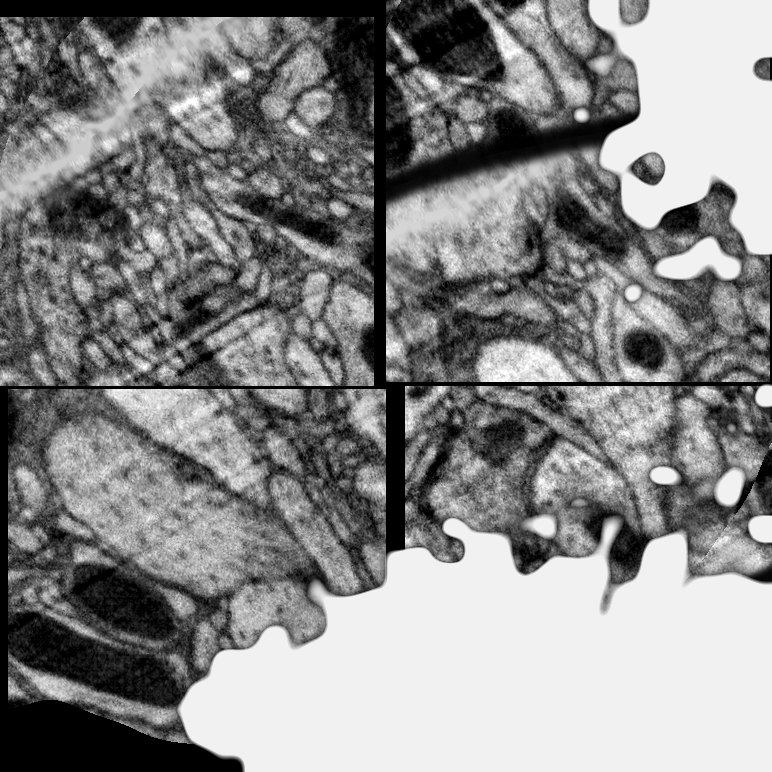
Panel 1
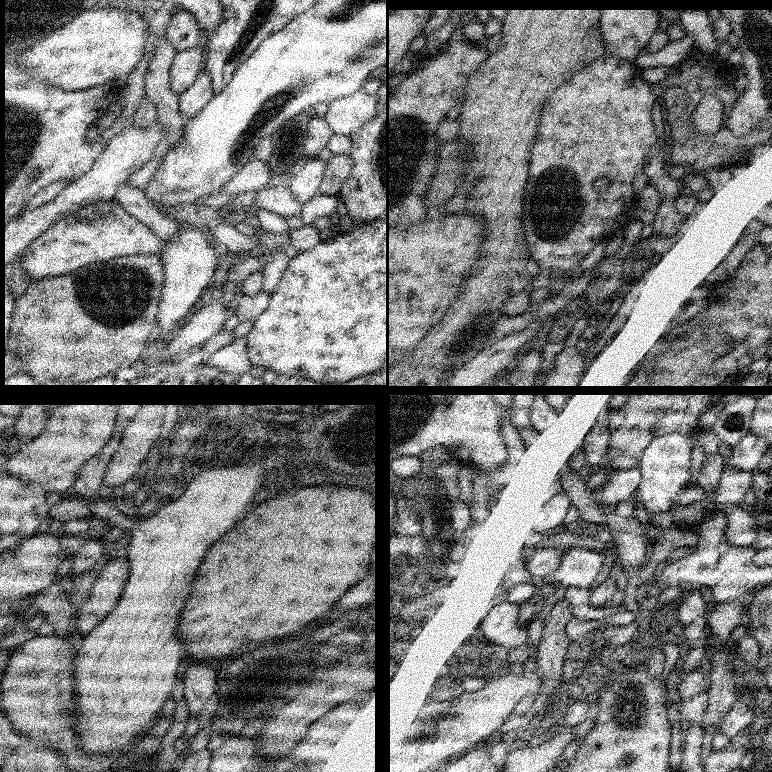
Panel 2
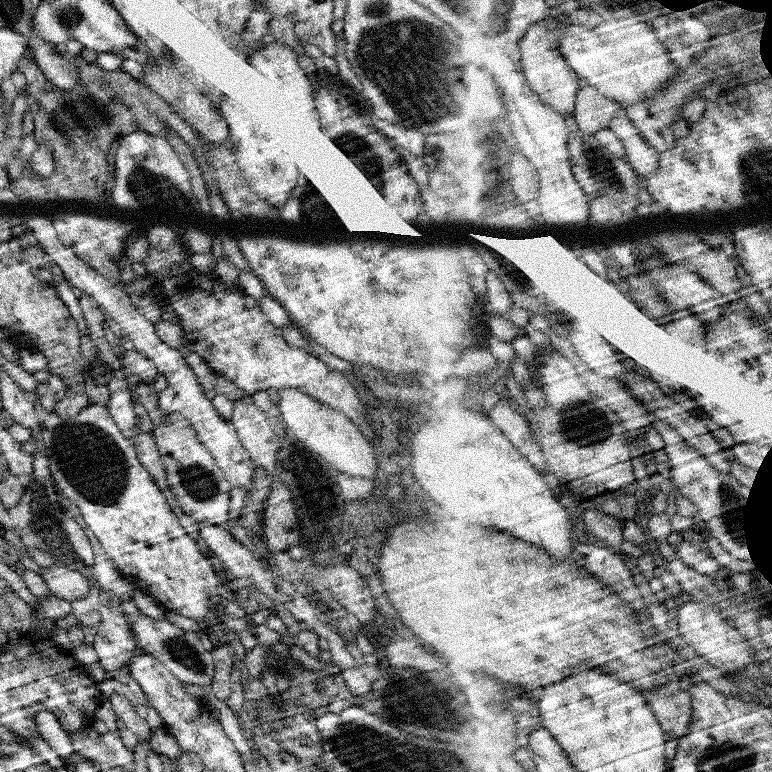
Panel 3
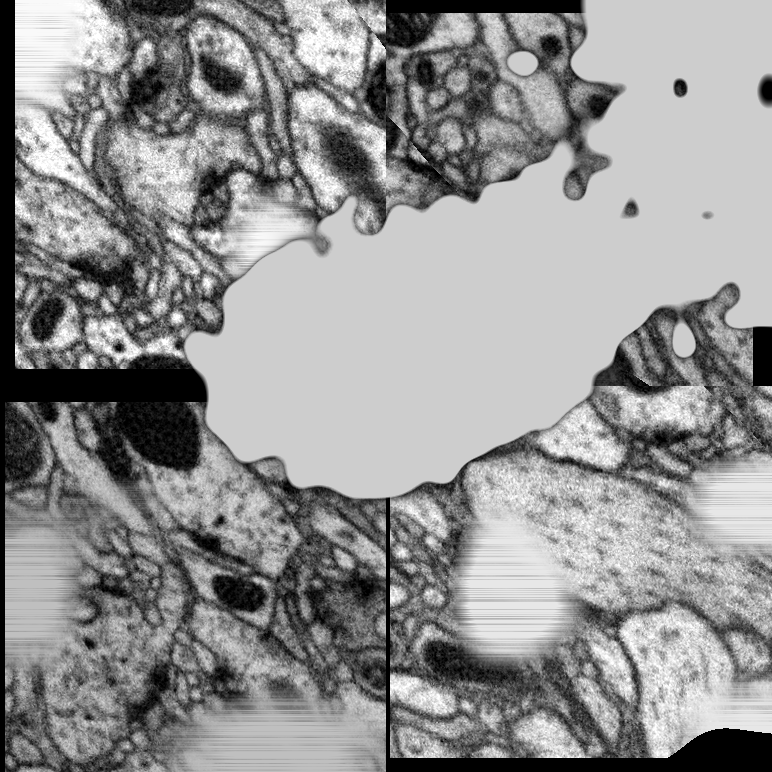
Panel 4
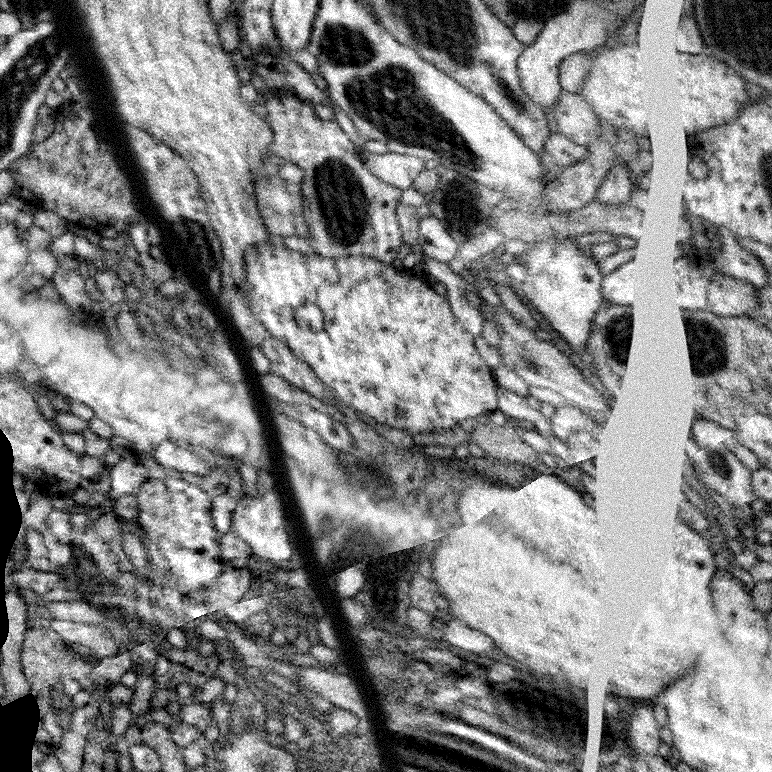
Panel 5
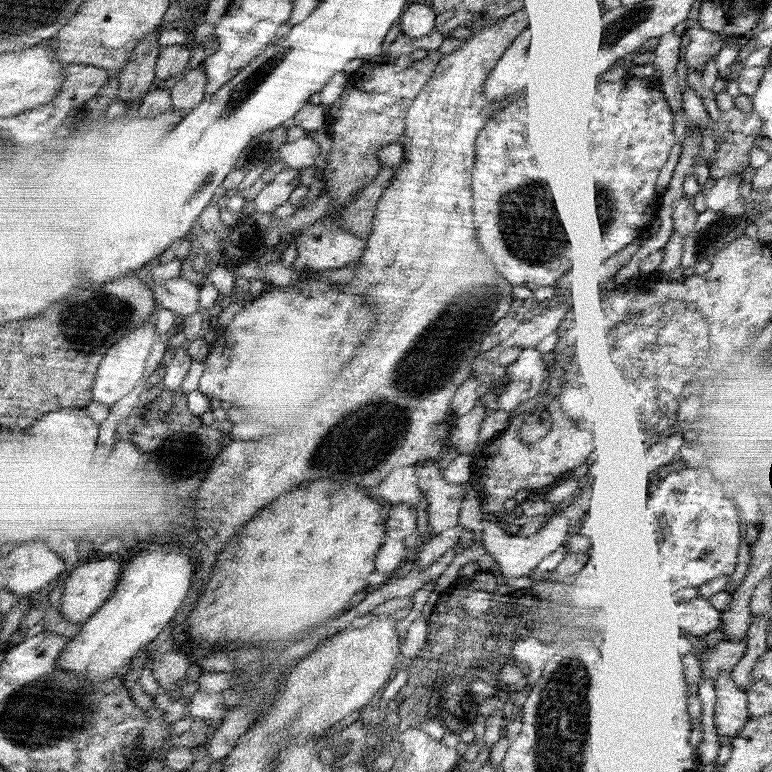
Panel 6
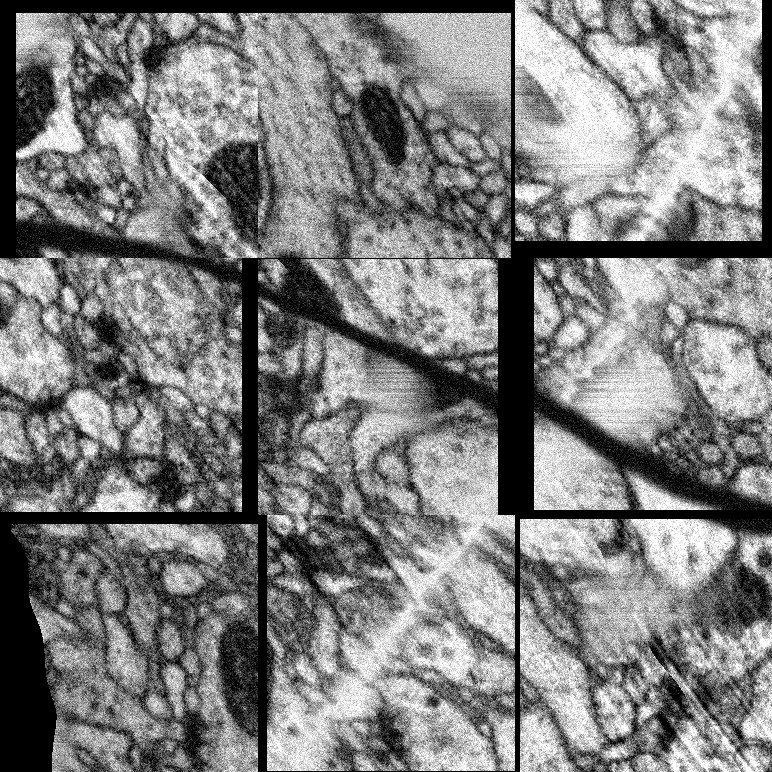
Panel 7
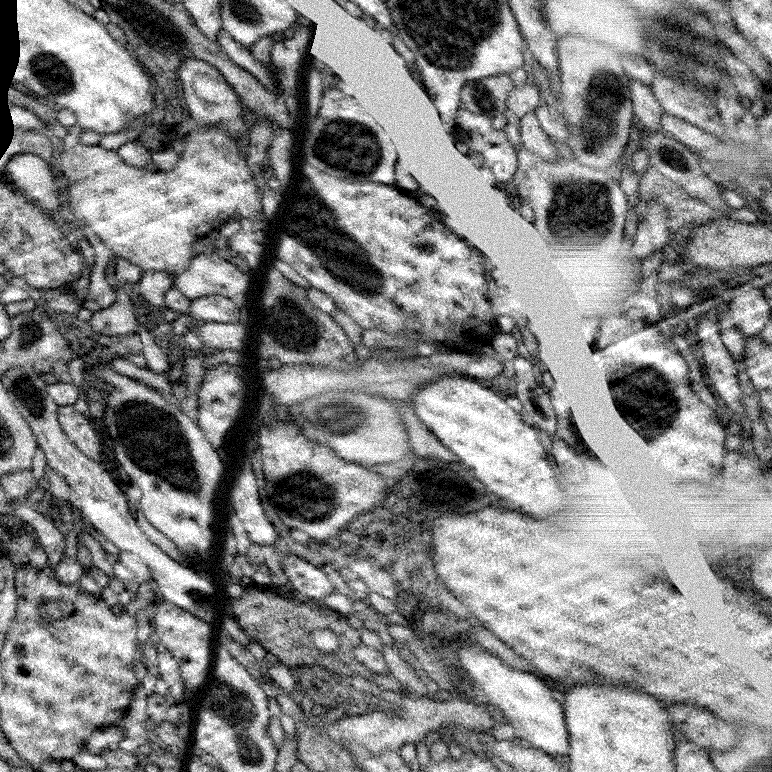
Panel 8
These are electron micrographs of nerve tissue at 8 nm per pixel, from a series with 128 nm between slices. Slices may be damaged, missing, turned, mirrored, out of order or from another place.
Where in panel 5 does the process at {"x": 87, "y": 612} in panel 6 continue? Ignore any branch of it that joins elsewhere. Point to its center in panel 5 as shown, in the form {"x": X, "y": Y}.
{"x": 746, "y": 629}

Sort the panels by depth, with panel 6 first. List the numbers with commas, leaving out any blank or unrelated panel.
6, 7, 2, 5, 1, 3, 4, 8

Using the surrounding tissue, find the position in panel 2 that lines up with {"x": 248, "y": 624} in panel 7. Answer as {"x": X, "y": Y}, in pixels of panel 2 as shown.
{"x": 625, "y": 664}

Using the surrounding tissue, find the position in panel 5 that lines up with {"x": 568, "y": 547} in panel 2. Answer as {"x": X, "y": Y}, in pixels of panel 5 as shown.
{"x": 297, "y": 579}

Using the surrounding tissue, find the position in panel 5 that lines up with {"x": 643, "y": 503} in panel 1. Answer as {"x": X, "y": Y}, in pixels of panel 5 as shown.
{"x": 203, "y": 194}

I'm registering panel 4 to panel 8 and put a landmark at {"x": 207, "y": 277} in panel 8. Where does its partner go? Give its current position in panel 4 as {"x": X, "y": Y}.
{"x": 212, "y": 233}

